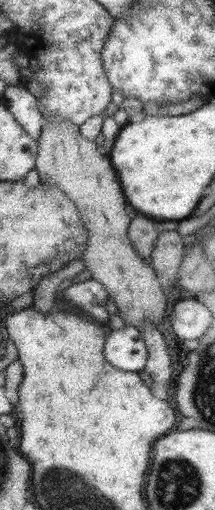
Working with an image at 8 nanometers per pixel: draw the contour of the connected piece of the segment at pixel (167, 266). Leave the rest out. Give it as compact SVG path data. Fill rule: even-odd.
M159 230L151 253L150 266L160 273L165 273L168 278L168 291L176 283L176 272L184 256L186 246L180 240L181 235L177 230Z

